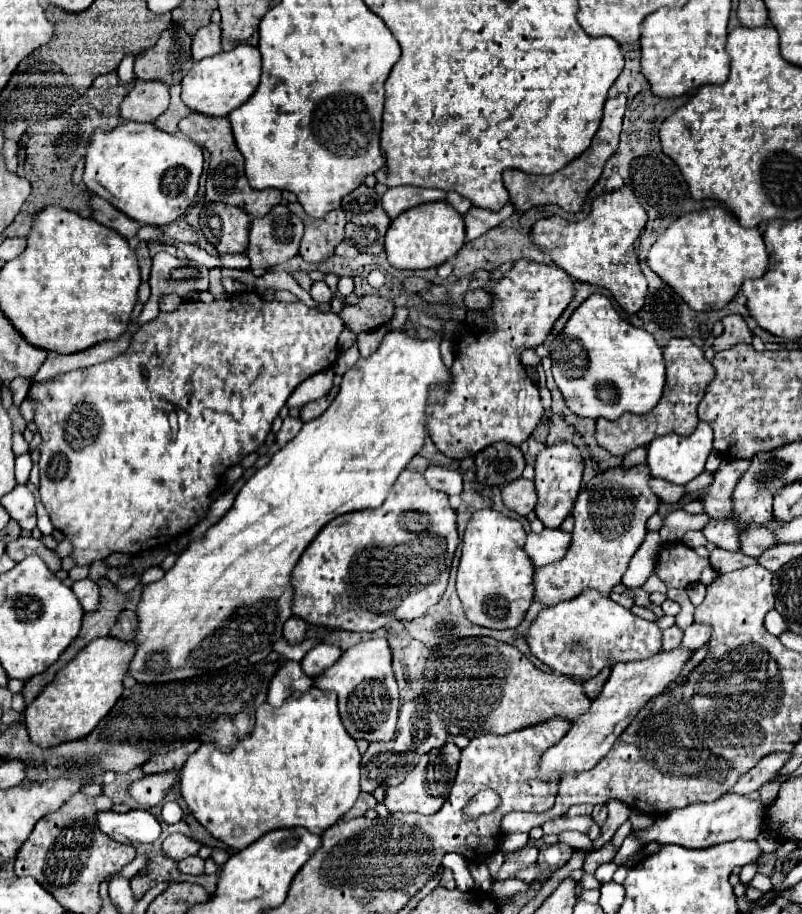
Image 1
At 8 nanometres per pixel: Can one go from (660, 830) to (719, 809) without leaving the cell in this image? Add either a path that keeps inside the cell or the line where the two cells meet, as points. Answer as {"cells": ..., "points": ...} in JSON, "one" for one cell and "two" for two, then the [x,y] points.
{"cells":"one","points":[[690,820]]}

